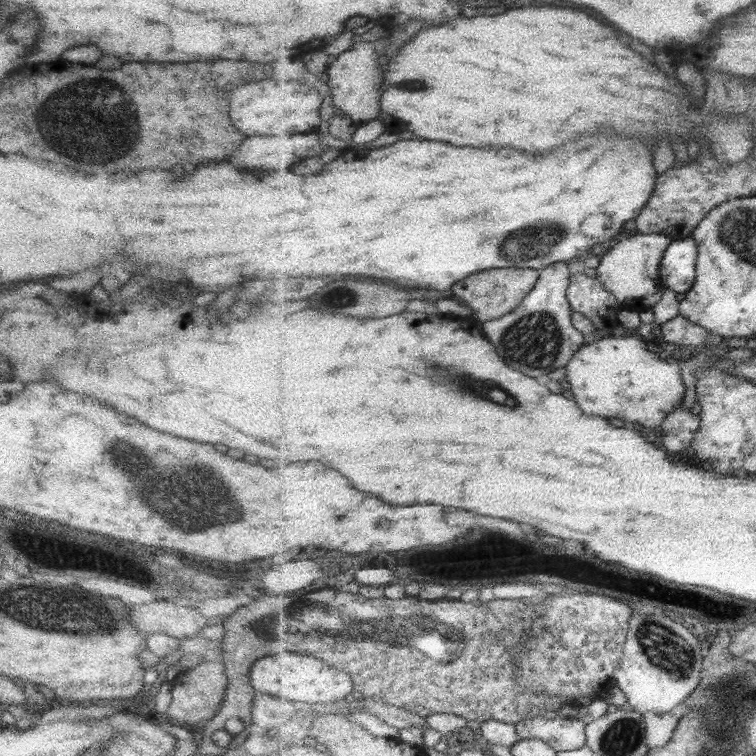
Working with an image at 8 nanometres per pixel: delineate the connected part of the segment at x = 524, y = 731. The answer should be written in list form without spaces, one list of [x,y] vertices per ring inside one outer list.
[[[539,715],[516,724],[522,740],[538,738],[544,740],[557,752],[579,750],[587,745],[586,725],[579,718],[561,715],[554,719]]]

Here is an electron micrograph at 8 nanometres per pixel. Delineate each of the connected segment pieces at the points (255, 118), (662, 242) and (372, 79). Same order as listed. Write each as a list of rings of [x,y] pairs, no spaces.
[[[263,80],[233,90],[229,102],[229,118],[231,124],[245,136],[287,136],[317,128],[321,124],[321,106],[323,106],[323,96],[307,84],[295,80],[289,82]]]
[[[636,233],[623,239],[601,255],[596,278],[612,292],[624,308],[655,308],[661,302],[665,286],[661,280],[661,265],[665,253],[674,240],[664,233]]]
[[[377,40],[377,42],[355,42],[347,52],[339,56],[337,62],[329,67],[331,78],[330,90],[333,90],[332,99],[335,108],[341,108],[343,112],[353,118],[355,122],[364,124],[381,116],[381,96],[379,90],[383,86],[383,70],[381,70],[381,56],[385,56],[387,48],[391,46],[391,40]]]

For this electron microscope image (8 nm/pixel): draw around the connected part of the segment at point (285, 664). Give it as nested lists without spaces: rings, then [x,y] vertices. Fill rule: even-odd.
[[[273,654],[258,658],[251,665],[249,682],[255,694],[265,692],[273,698],[289,698],[295,700],[295,705],[300,709],[306,702],[337,702],[349,696],[355,690],[354,681],[349,674],[337,672],[331,666],[327,666],[323,660],[317,660],[313,656],[297,654]]]

